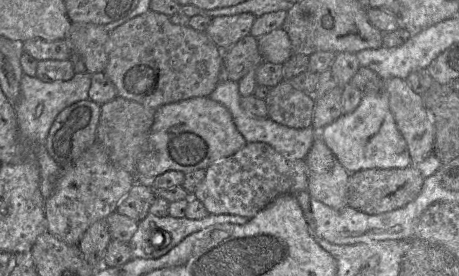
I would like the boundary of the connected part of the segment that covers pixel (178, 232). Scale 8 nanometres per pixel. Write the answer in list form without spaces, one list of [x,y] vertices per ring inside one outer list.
[[[148,214],[139,222],[137,231],[128,243],[132,258],[156,259],[194,232],[221,223],[242,225],[249,219],[234,214],[209,214],[201,219],[158,217]]]

